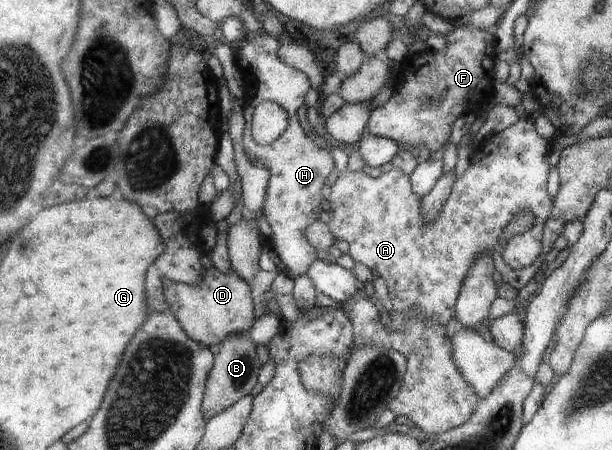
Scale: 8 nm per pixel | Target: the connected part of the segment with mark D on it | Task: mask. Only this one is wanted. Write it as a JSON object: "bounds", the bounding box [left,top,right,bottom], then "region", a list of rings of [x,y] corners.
{"bounds":[164,267,257,350],"region":[[[213,267],[203,275],[203,283],[189,285],[166,278],[164,289],[167,301],[187,335],[205,347],[216,350],[229,335],[249,334],[255,327],[257,318],[253,313],[251,285],[235,271],[225,275]]]}

